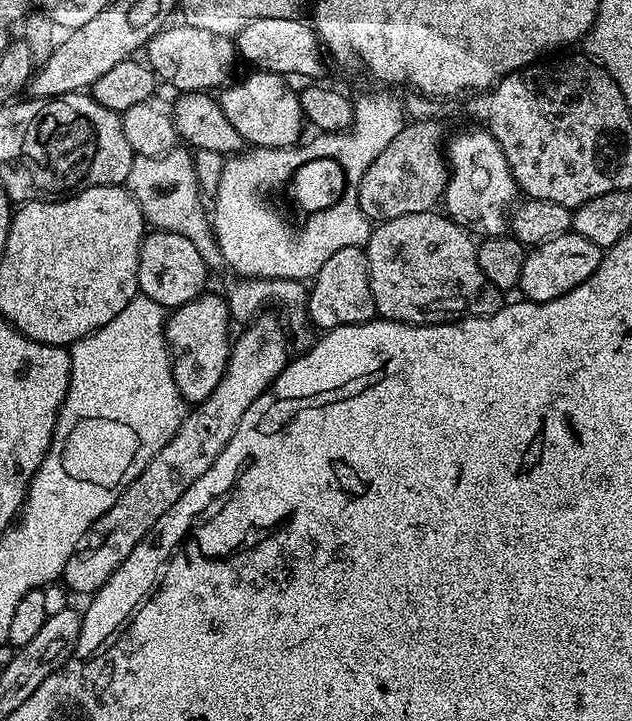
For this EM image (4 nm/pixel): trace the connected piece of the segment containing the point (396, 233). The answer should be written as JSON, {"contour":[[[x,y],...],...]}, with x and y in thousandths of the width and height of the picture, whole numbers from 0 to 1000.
{"contour":[[[696,291],[642,297],[636,302],[623,302],[622,305],[597,309],[590,315],[589,325],[584,327],[579,340],[582,379],[585,380],[585,405],[592,408],[592,424],[595,426],[597,440],[603,444],[622,444],[631,449],[710,449],[715,444],[736,444],[741,438],[774,438],[797,426],[801,420],[799,406],[783,399],[769,386],[769,380],[763,380],[763,369],[756,369],[753,340],[755,334],[748,331],[739,316],[733,316],[729,311],[720,311],[714,300]]]}

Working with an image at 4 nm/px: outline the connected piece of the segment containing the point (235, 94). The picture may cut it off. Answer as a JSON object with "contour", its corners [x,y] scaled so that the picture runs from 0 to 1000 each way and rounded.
{"contour":[[[410,97],[394,98],[394,105],[386,105],[380,112],[362,115],[347,129],[345,137],[351,147],[351,158],[364,164],[370,180],[384,191],[388,201],[408,205],[459,205],[476,198],[484,168],[481,154],[475,146],[475,136],[470,123],[460,122],[457,112],[440,100],[415,100]]]}

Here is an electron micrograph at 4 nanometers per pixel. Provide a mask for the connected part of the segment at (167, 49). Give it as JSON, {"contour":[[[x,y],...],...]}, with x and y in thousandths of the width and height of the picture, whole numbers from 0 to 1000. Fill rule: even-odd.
{"contour":[[[285,31],[263,36],[231,62],[231,87],[248,112],[274,117],[280,129],[348,125],[362,115],[361,104],[377,87],[377,68],[364,51],[297,37]],[[278,33],[278,35],[277,35]],[[274,37],[274,39],[272,39]],[[342,122],[342,123],[335,123]]]}

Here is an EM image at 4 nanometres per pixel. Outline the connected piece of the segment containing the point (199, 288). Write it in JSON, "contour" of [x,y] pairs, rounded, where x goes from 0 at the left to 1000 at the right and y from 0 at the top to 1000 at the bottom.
{"contour":[[[241,319],[229,326],[222,338],[218,358],[218,405],[231,413],[244,413],[250,424],[261,430],[285,427],[294,419],[313,413],[329,394],[332,373],[312,343],[299,330],[274,322]]]}

